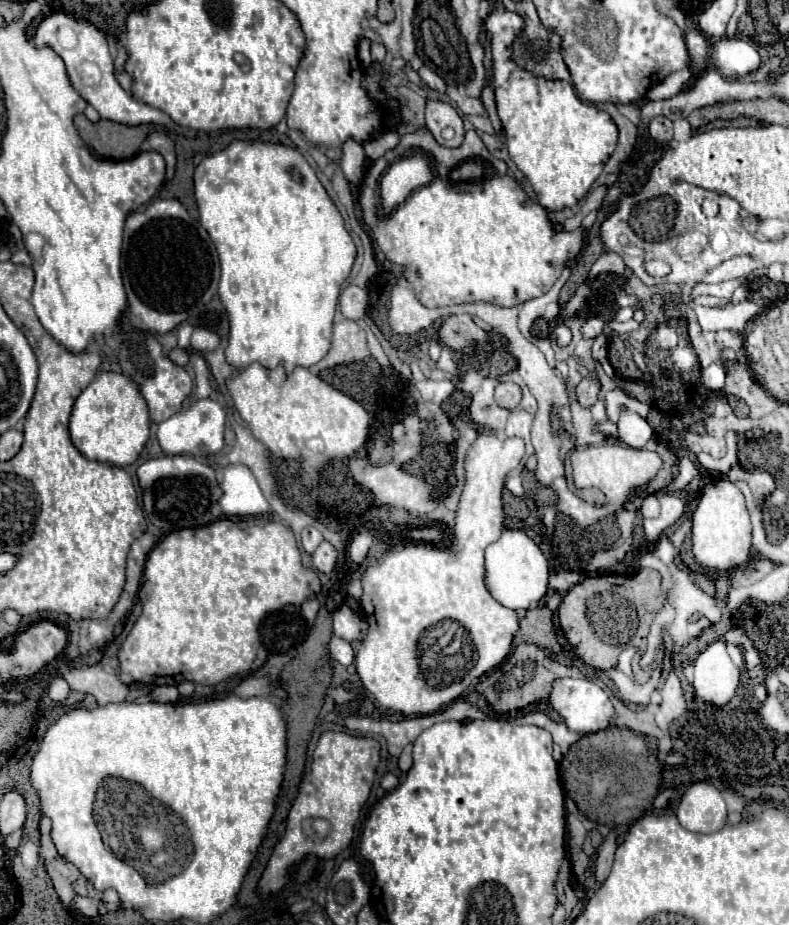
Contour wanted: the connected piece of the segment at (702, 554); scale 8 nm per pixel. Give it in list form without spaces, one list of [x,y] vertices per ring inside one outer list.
[[[730,480],[710,482],[696,504],[692,514],[692,554],[696,562],[708,570],[732,570],[750,556],[750,514],[744,494]]]

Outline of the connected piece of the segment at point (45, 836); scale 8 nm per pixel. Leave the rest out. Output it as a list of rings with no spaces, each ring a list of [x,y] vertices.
[[[46,816],[38,822],[40,828],[40,860],[44,862],[44,868],[54,884],[54,890],[62,904],[70,904],[74,898],[74,882],[78,880],[78,868],[74,864],[62,860],[50,840],[50,820]]]

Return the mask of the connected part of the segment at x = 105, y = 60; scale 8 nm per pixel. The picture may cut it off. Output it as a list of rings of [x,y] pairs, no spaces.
[[[56,12],[52,16],[46,16],[34,36],[34,46],[36,48],[52,48],[66,64],[66,74],[68,80],[72,84],[72,88],[88,102],[92,104],[100,118],[104,120],[112,120],[118,124],[126,124],[126,126],[140,126],[140,124],[160,124],[160,126],[168,126],[168,130],[184,134],[186,138],[196,138],[200,132],[190,130],[190,128],[180,128],[178,124],[174,124],[170,120],[170,116],[166,116],[162,110],[156,110],[140,100],[134,100],[130,94],[126,94],[126,90],[118,84],[116,74],[114,74],[114,60],[110,56],[108,50],[108,42],[106,36],[92,24],[84,22],[84,20],[74,20],[72,16],[64,14],[64,12]]]

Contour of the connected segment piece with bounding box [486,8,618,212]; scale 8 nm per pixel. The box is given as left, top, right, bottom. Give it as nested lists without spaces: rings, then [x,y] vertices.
[[[502,8],[486,18],[486,38],[492,44],[494,56],[492,80],[508,152],[532,184],[534,200],[542,208],[548,212],[574,208],[612,156],[618,142],[618,128],[610,114],[598,110],[594,104],[580,102],[570,82],[538,80],[530,72],[522,72],[516,64],[510,64],[506,44],[514,40],[518,28],[522,28],[522,18],[514,16],[514,12],[502,12]]]

